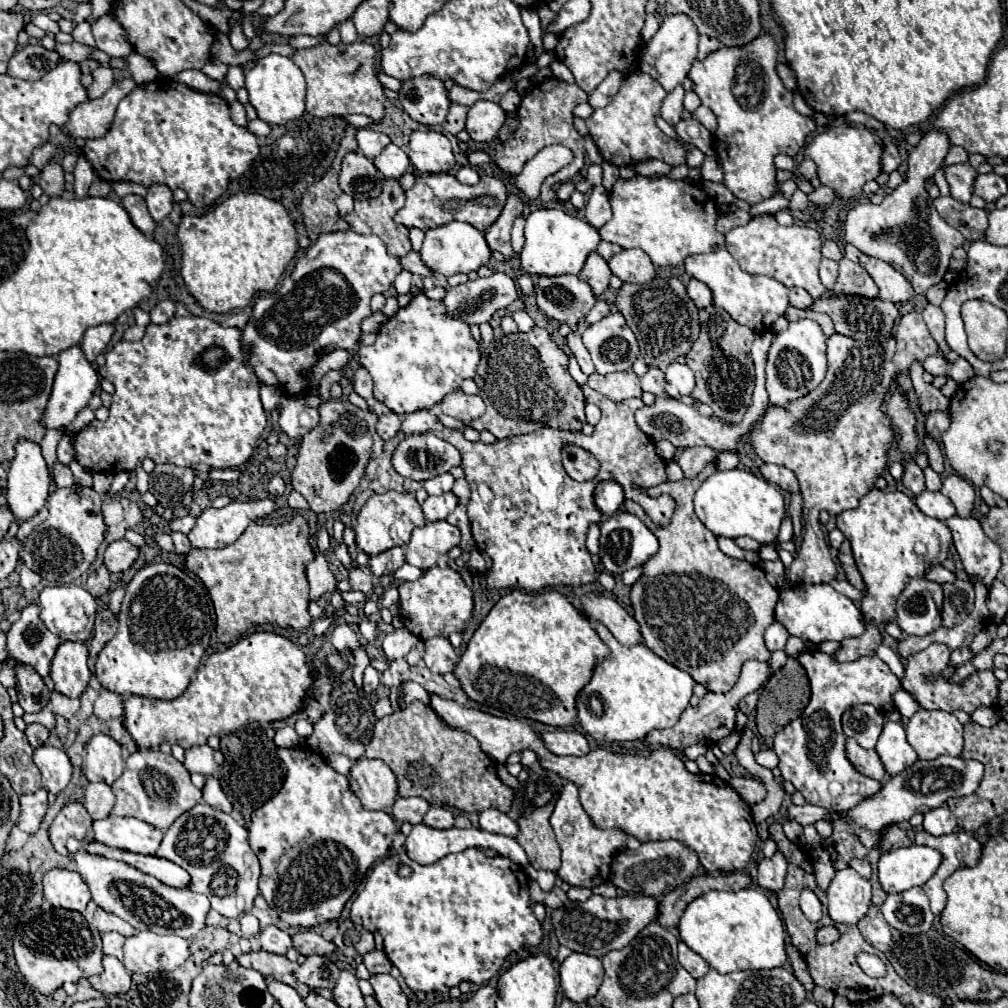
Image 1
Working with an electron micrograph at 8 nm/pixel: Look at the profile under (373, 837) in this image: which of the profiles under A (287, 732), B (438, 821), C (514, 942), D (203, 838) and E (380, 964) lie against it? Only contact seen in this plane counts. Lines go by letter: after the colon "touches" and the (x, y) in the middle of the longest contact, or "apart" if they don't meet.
A: touches (292, 747)
B: apart
C: touches (376, 862)
D: touches (256, 856)
E: apart

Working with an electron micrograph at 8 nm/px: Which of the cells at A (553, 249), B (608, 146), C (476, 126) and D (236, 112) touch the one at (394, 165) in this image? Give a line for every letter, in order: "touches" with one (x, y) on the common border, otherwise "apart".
A: apart
B: apart
C: apart
D: apart

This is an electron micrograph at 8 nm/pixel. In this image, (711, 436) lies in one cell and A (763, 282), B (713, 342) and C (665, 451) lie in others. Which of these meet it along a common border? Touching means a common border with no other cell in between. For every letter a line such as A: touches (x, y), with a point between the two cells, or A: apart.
A: touches (763, 331)
B: touches (752, 391)
C: touches (667, 441)

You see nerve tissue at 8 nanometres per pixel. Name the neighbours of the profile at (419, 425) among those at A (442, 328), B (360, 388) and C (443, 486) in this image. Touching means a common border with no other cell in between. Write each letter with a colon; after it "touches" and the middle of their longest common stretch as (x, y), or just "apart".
A: touches (415, 411)
B: apart
C: apart

